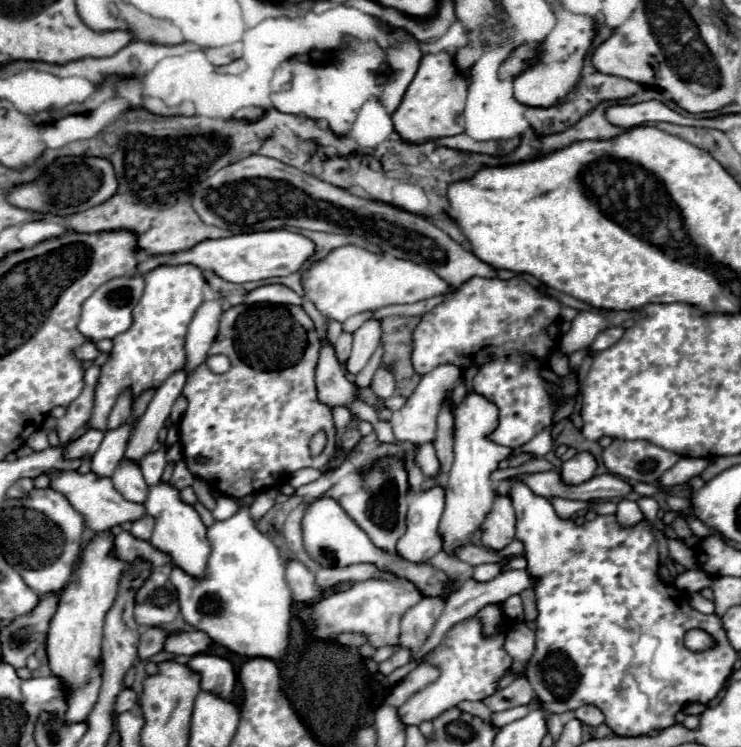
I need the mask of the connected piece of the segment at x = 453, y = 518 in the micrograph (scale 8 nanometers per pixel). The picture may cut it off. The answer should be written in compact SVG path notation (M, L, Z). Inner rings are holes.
M468 392L462 402L456 406L456 422L454 422L454 464L448 472L446 482L446 510L442 516L442 538L444 550L452 554L452 550L460 544L468 544L472 534L480 528L482 516L490 512L490 504L496 496L490 474L498 468L498 462L510 456L508 446L500 446L490 440L490 434L498 426L498 408L486 396L478 392Z

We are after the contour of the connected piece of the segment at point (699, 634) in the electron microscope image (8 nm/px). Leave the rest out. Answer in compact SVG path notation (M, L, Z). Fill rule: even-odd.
M690 630L688 634L686 634L686 648L690 648L690 650L694 650L694 652L704 652L704 650L710 650L710 648L714 648L716 646L716 642L714 642L714 638L708 634L708 632L704 632L704 630Z

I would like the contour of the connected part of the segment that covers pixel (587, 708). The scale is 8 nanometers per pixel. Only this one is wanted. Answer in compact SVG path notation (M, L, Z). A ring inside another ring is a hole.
M584 704L584 706L580 706L574 714L578 716L578 720L582 720L584 724L590 724L590 726L600 726L600 724L604 722L604 714L602 714L602 710L600 710L598 706L592 706L592 704Z

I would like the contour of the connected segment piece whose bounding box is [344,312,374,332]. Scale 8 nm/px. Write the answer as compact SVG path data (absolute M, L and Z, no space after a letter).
M360 312L360 314L354 314L354 316L350 316L346 322L344 322L344 330L346 332L354 332L354 330L358 330L366 320L370 320L374 316L374 312Z

